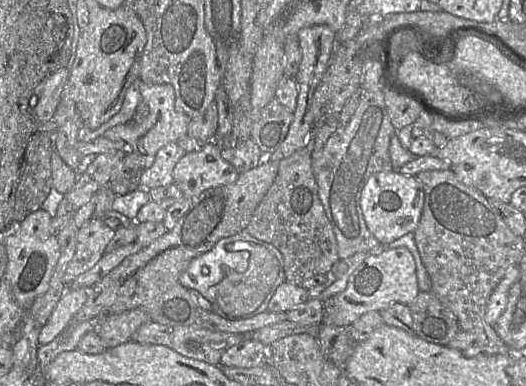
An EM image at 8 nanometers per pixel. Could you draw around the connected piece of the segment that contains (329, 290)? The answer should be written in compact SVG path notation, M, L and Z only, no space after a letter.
M379 244L370 251L359 252L349 258L339 259L326 274L327 280L325 283L308 289L309 299L317 299L324 302L343 292L347 287L349 277L365 259L371 255L382 253L385 248L385 245Z

